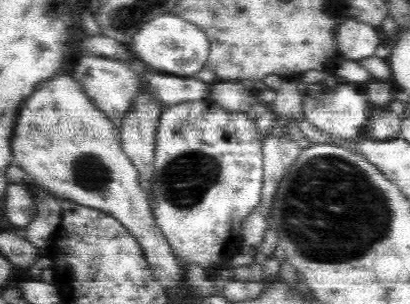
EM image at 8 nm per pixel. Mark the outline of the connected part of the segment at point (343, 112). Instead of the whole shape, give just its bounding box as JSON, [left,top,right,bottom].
[303,83,370,140]

